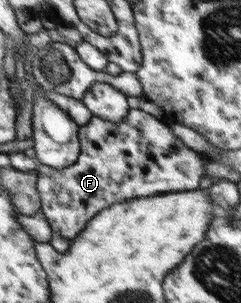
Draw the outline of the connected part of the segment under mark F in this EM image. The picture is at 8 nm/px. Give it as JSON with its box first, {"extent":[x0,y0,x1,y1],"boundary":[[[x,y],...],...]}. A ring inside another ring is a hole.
{"extent":[39,108,212,239],"boundary":[[[132,108],[123,122],[112,122],[93,116],[92,120],[80,127],[81,154],[76,164],[66,168],[41,165],[39,172],[39,193],[46,215],[55,235],[75,239],[91,220],[105,208],[144,196],[158,196],[166,192],[193,191],[204,178],[204,166],[212,162],[200,152],[191,150],[172,134],[168,125],[148,112]]]}

